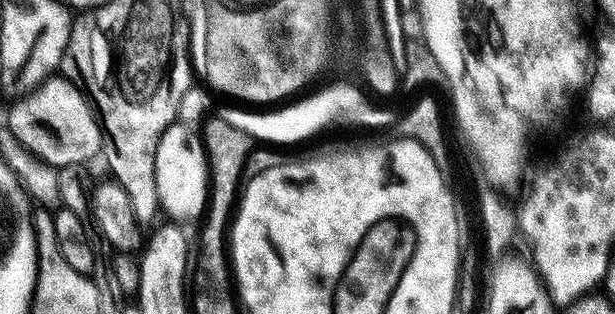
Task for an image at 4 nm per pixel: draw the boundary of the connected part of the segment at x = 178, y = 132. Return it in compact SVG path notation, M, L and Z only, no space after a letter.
M175 120L160 136L160 144L156 148L156 192L158 204L163 211L171 214L171 219L203 217L208 206L208 167L206 165L206 148L202 144L202 135L193 125Z

